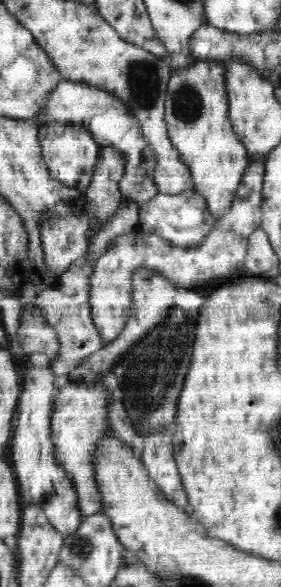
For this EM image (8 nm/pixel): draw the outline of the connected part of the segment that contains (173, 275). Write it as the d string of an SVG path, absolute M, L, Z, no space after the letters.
M254 162L248 165L231 208L224 216L218 218L201 245L190 248L172 246L164 238L134 231L116 238L114 245L95 262L88 288L92 321L100 332L102 346L114 342L122 334L122 330L125 330L125 317L132 306L132 276L136 270L146 268L157 271L177 287L192 288L198 282L234 276L234 272L243 267L249 237L261 229L262 225L262 184L265 172L264 163Z

